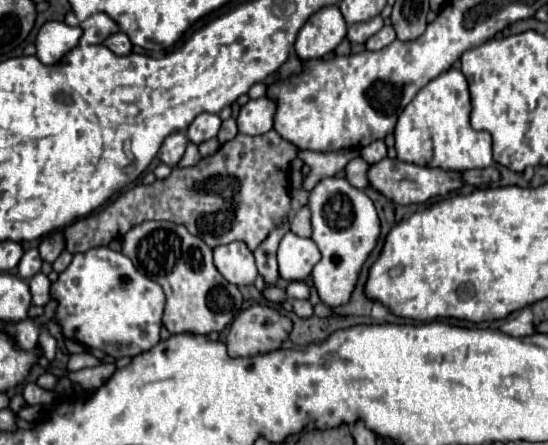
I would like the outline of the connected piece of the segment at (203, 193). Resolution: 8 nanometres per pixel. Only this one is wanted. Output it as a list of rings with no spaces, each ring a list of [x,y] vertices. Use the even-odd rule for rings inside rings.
[[[273,129],[265,135],[243,135],[227,141],[215,155],[203,157],[195,167],[173,167],[173,173],[153,185],[137,185],[121,193],[99,213],[83,217],[65,227],[67,251],[71,255],[93,247],[109,245],[131,227],[147,219],[165,219],[185,225],[189,233],[201,237],[209,247],[243,241],[255,251],[273,229],[291,213],[287,189],[287,169],[297,149],[281,139]]]

